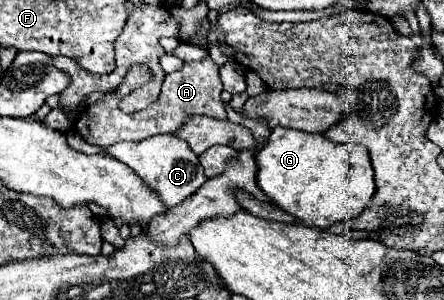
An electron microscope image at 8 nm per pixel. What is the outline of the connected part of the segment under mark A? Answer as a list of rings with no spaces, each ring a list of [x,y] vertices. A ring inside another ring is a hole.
[[[209,57],[203,61],[185,63],[181,71],[175,71],[165,77],[159,99],[153,105],[149,105],[147,109],[131,113],[131,115],[121,113],[121,109],[117,107],[119,97],[111,97],[111,91],[107,91],[103,101],[89,105],[81,113],[81,119],[79,117],[75,119],[75,131],[87,143],[99,145],[99,147],[109,147],[117,141],[143,141],[157,133],[175,135],[179,131],[179,127],[183,127],[185,119],[191,115],[197,115],[197,113],[213,117],[213,119],[225,119],[225,107],[219,97],[221,91],[223,91],[223,85],[219,79],[219,69],[215,67],[215,63]]]

